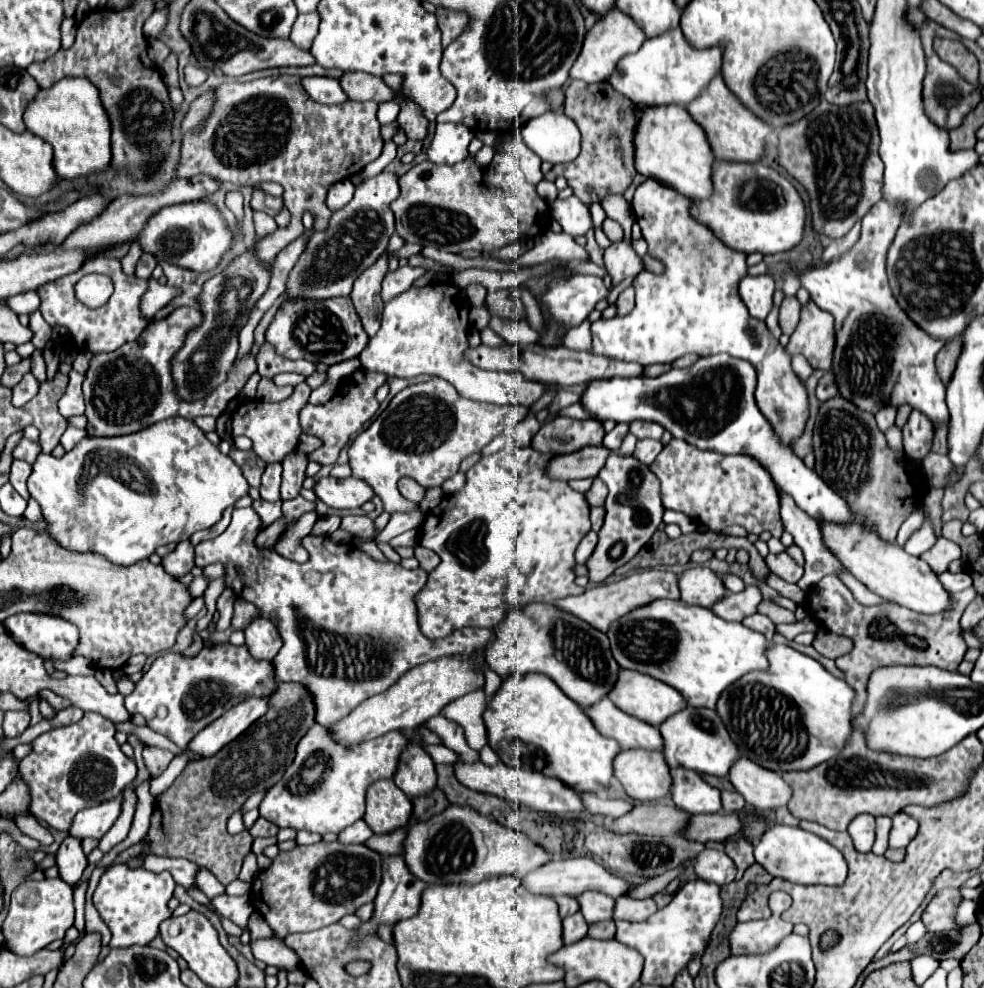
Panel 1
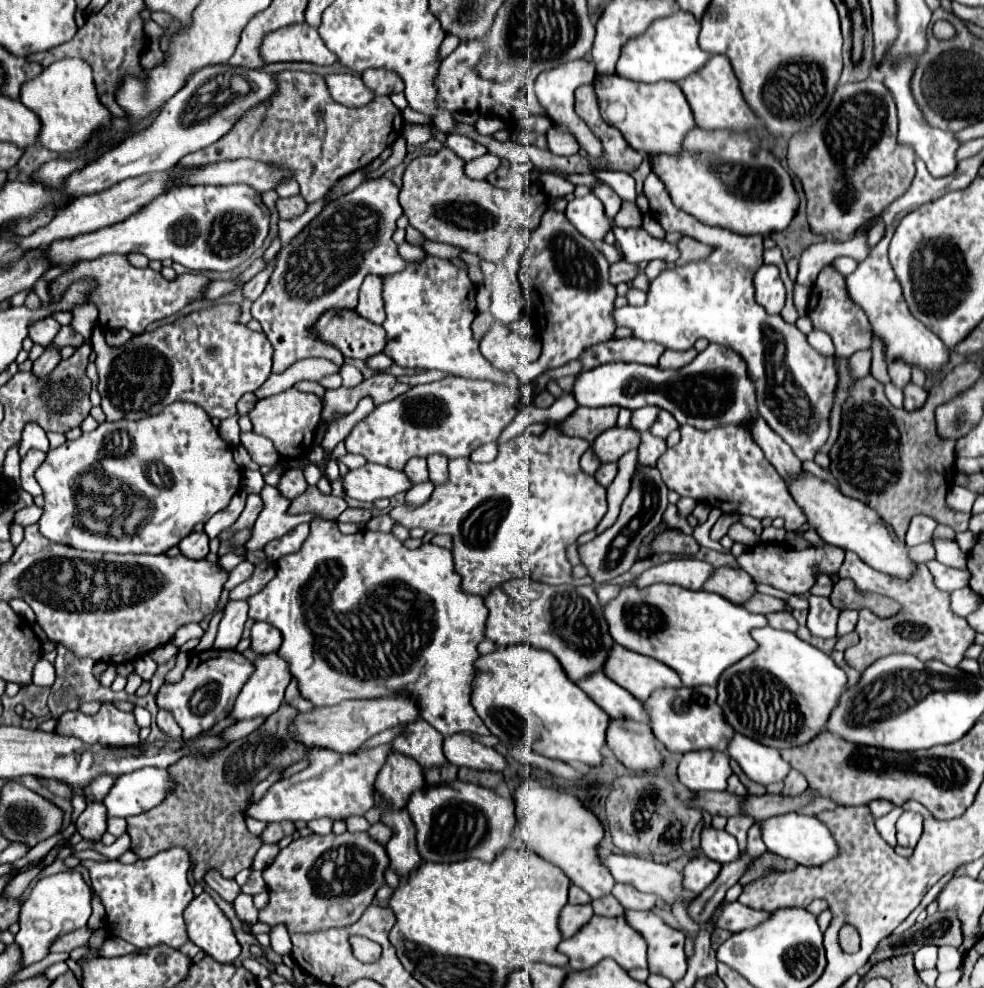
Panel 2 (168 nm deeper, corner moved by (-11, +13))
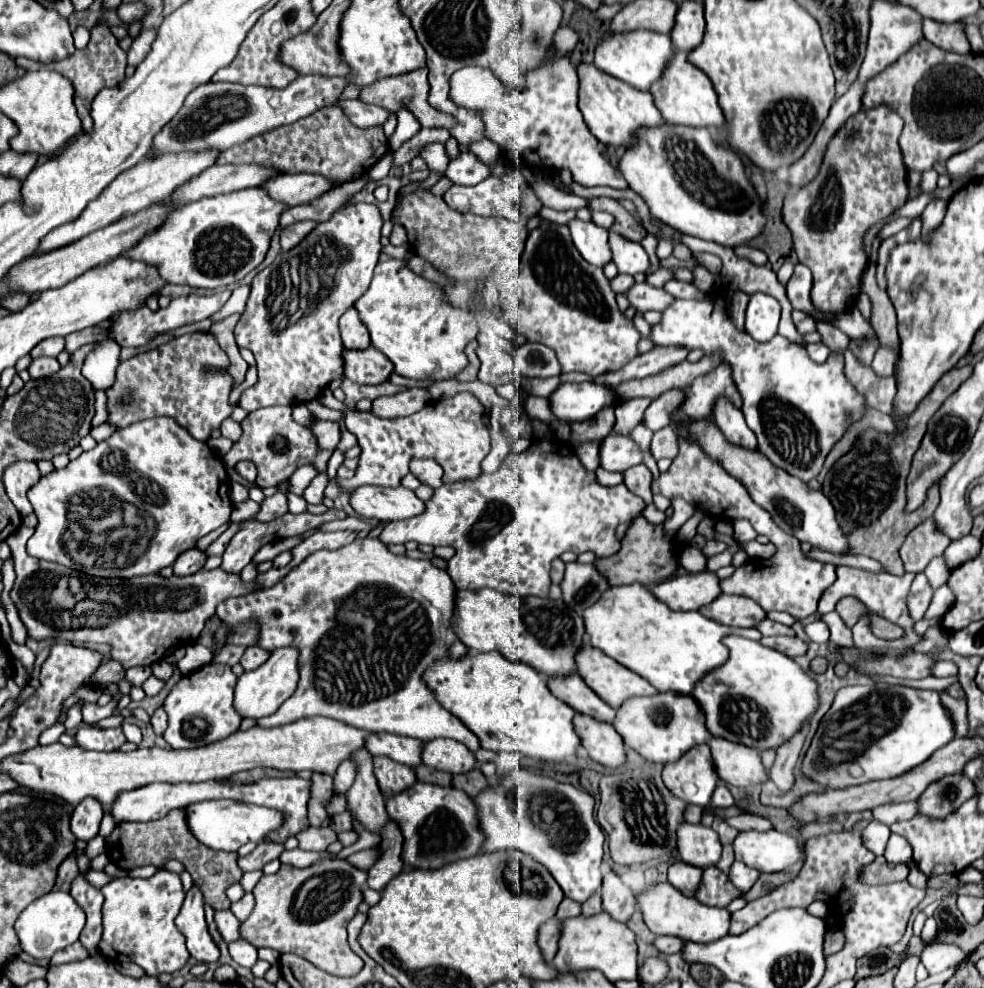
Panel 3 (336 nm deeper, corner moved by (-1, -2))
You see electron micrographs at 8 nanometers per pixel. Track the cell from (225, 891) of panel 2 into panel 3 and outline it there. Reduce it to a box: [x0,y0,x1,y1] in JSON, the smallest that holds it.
[215,909,239,943]

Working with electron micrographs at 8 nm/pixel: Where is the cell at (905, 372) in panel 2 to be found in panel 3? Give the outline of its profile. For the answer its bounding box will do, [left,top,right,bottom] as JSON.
[871,347,895,377]

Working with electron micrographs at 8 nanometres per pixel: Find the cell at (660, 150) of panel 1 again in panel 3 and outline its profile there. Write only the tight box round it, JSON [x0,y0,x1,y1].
[577,63,665,151]

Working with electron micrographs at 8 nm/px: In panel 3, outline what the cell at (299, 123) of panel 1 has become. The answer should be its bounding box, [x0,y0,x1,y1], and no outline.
[215,107,389,183]

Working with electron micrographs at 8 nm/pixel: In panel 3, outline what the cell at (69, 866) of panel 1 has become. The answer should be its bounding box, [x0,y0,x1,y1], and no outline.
[71,799,103,841]

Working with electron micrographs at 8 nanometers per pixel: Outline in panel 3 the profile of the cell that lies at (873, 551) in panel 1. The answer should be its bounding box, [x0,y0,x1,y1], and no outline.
[685,423,851,555]

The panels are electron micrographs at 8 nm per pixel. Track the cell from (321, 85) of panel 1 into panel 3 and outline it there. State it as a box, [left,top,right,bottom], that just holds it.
[335,99,387,127]

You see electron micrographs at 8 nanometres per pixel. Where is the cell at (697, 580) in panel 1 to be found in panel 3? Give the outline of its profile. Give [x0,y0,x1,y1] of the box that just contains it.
[699,593,765,627]

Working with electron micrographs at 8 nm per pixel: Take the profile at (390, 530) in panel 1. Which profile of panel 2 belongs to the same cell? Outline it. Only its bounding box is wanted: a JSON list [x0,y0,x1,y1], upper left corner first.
[407,480,433,504]

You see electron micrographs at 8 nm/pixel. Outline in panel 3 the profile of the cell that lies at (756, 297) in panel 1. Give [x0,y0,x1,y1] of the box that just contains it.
[745,293,781,341]

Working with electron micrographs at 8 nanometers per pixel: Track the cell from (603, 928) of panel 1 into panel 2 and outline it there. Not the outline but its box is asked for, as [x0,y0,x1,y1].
[591,896,623,916]

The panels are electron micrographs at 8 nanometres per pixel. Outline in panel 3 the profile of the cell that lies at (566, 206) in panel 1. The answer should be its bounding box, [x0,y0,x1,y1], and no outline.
[567,219,611,267]

